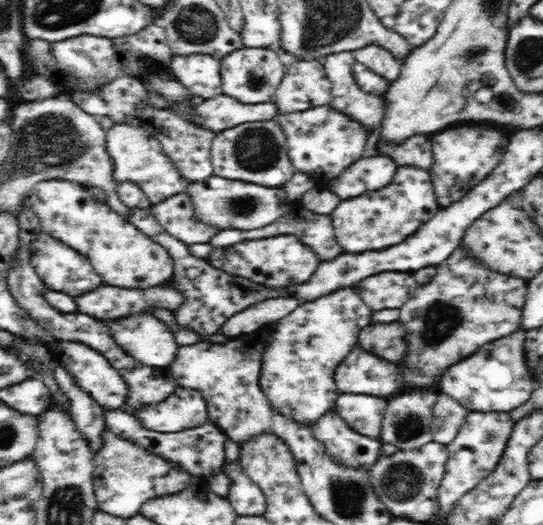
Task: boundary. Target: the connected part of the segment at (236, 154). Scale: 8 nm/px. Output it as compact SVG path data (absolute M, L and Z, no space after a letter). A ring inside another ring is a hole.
M275 119L267 122L245 122L217 133L213 138L210 159L213 175L256 183L258 186L282 187L297 172L288 155L286 134Z

